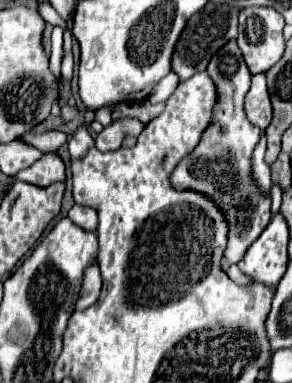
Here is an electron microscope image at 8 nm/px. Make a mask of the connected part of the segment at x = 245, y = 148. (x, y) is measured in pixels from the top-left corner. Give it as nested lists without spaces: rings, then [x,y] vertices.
[[[235,40],[223,46],[217,56],[213,56],[207,72],[217,88],[213,120],[203,132],[197,148],[189,152],[171,172],[169,182],[175,190],[195,190],[217,202],[229,226],[223,258],[231,264],[237,264],[271,220],[271,198],[257,188],[251,176],[251,154],[261,138],[261,130],[249,122],[243,110],[243,98],[249,92],[251,74],[245,66],[245,60],[241,58],[241,50],[237,50]]]

